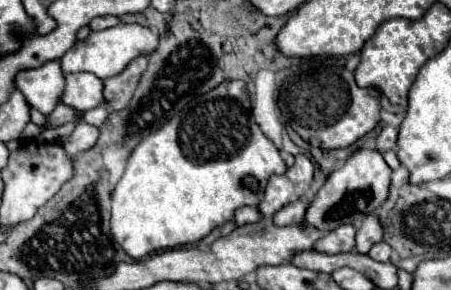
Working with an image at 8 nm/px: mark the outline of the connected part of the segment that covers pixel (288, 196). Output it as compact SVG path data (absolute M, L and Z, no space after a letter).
M298 154L294 166L288 168L284 176L270 176L268 186L264 190L264 200L260 202L260 212L264 216L272 216L282 206L296 202L306 196L312 180L314 180L314 164L306 154Z

